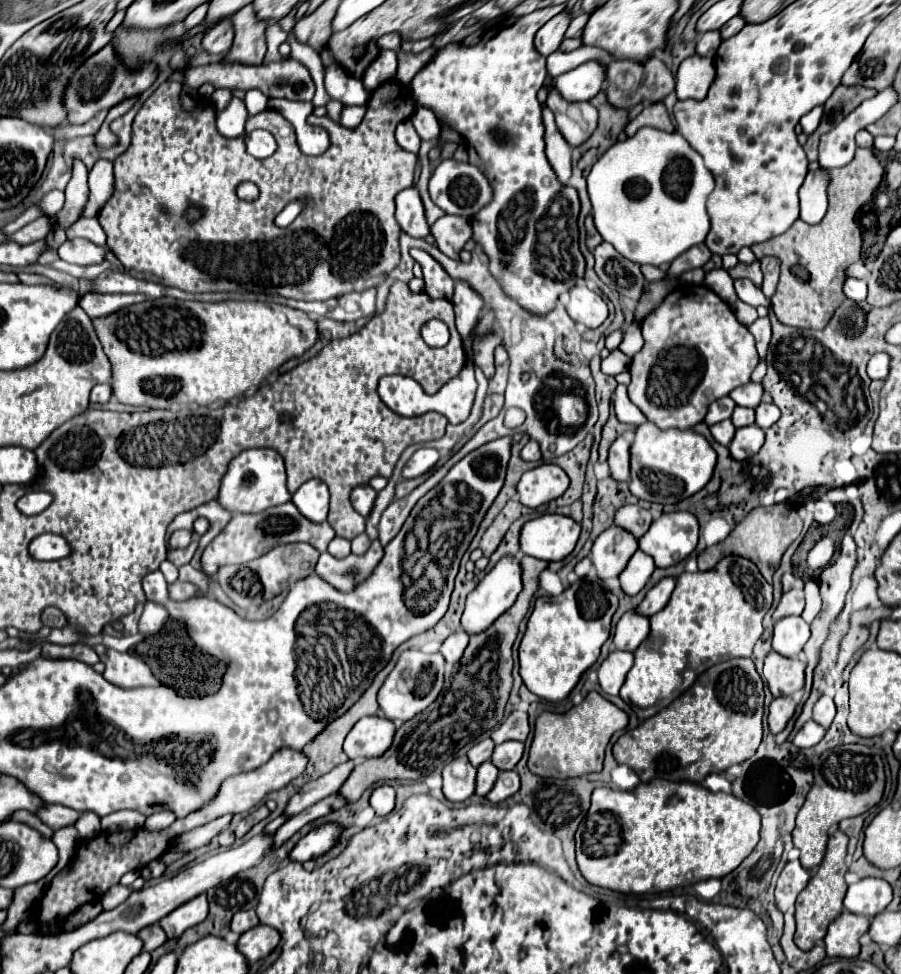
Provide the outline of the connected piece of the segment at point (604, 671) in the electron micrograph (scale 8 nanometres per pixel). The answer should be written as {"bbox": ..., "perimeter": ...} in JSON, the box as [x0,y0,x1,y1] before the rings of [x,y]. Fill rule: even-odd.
{"bbox":[598,651,634,695],"perimeter":[[[612,651],[600,665],[598,669],[598,683],[604,693],[608,695],[618,695],[630,667],[634,663],[634,653],[630,651]]]}

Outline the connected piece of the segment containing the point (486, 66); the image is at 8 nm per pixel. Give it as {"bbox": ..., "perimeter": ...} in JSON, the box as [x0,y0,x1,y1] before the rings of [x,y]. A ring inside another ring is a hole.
{"bbox":[412,5,584,313],"perimeter":[[[564,5],[546,7],[514,19],[512,25],[504,27],[498,23],[490,27],[482,41],[474,47],[466,47],[464,43],[448,43],[446,47],[438,49],[416,77],[412,79],[412,91],[418,105],[432,109],[438,121],[460,135],[466,137],[468,147],[472,147],[480,159],[480,165],[492,185],[494,197],[492,201],[472,219],[474,241],[482,245],[484,253],[490,259],[490,271],[496,279],[500,279],[504,291],[514,297],[524,309],[532,313],[548,313],[554,309],[558,297],[576,285],[576,277],[584,275],[584,257],[578,249],[578,213],[580,201],[578,193],[572,187],[564,187],[550,169],[550,163],[544,155],[544,123],[542,123],[542,105],[538,103],[536,95],[542,89],[544,79],[548,77],[546,59],[534,47],[536,31],[556,13],[560,13]],[[492,127],[504,129],[510,137],[506,145],[496,143],[492,139]]]}

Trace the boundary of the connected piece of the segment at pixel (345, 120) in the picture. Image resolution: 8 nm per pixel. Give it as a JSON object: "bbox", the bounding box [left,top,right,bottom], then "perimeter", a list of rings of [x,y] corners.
{"bbox":[342,105,366,127],"perimeter":[[[352,105],[352,107],[344,107],[342,111],[342,125],[344,127],[356,127],[358,121],[364,119],[366,107],[364,105]]]}

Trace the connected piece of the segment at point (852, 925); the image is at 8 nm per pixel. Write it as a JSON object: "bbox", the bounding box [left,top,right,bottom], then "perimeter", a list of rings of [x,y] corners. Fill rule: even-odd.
{"bbox":[824,911,870,957],"perimeter":[[[842,911],[828,927],[824,937],[828,957],[856,957],[860,953],[858,939],[868,931],[870,921],[864,915],[854,915],[850,911]]]}

